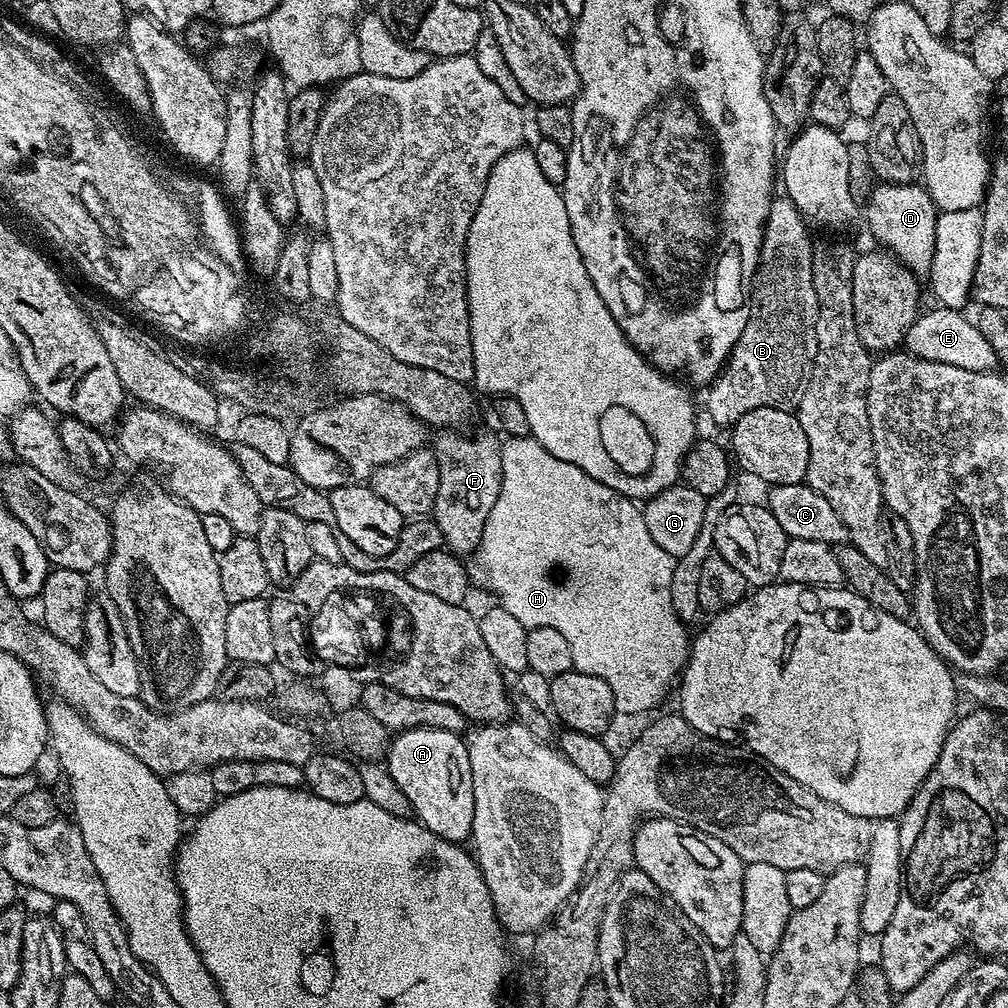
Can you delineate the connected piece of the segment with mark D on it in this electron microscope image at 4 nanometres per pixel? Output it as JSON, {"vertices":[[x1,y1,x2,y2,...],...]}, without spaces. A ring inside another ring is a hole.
{"vertices":[[919,183,875,185,872,197,868,200,868,228,872,236,905,268,917,274,932,271,934,246,936,245,936,217,938,209,928,189]]}

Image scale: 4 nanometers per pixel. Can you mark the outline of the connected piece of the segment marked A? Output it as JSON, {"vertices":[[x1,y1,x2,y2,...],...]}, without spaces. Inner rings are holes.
{"vertices":[[429,728,406,730,395,733,391,737,386,757,386,767,390,778,394,778,394,782,398,782,406,798,410,798,415,819,443,840,453,842,467,841,472,835,474,826,474,782,470,774,470,754,467,743,460,739,457,733,446,730,430,730]]}

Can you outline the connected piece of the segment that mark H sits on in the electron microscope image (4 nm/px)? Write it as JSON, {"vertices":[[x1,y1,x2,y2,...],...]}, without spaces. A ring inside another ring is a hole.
{"vertices":[[531,435,509,436,500,445,502,458,502,486,498,498,494,502,494,510,490,510,490,518,486,518,486,526,482,532,482,542,471,553,468,564,468,574,473,585,493,592,500,599,501,609,505,613,516,612,524,624,542,624,554,626,559,633,567,637,571,643,571,653,574,662,571,667,579,672,602,678,606,686,614,694,617,713,648,712,668,692,668,687,677,683,682,669,688,660,690,651,690,634,686,629,685,621,676,615,674,606,670,602,670,582,674,578,674,566,677,557,666,554,654,538,650,538,650,530,646,530,646,522,641,505,629,496,618,494,618,490,610,490,610,486,602,486,590,474,586,474,578,466,570,466,570,462,562,462,562,458,554,458,550,450,546,450,533,440]]}

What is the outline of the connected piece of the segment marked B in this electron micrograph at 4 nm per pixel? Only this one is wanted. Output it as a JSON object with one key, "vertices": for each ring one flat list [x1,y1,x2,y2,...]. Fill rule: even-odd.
{"vertices":[[773,199,768,211,768,221,764,224,760,263,756,266,754,283,750,289,746,330,742,330,734,350,728,355,727,364,707,389,708,416,716,424,731,426,738,417,750,410,791,409,800,403,804,388,808,385,808,377,812,374,812,363,816,361,816,311,820,309,812,273,814,240,808,237,807,227,809,225,791,200]]}

